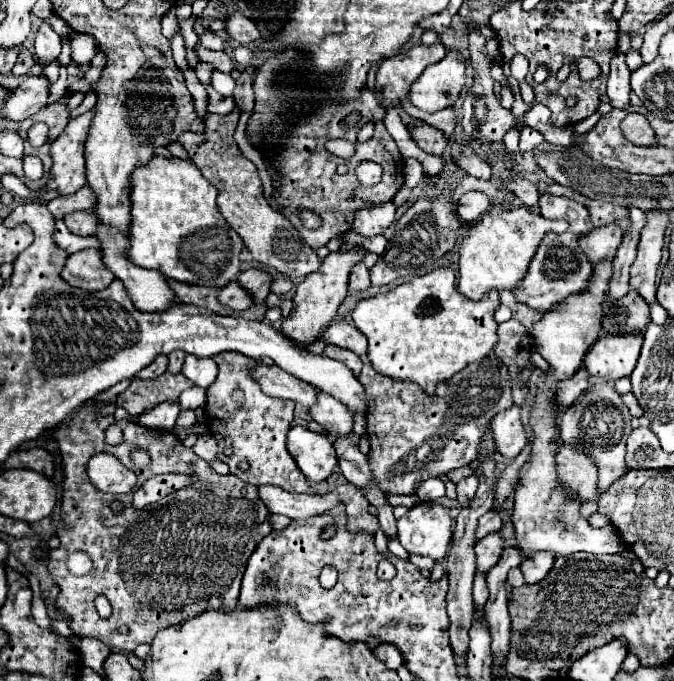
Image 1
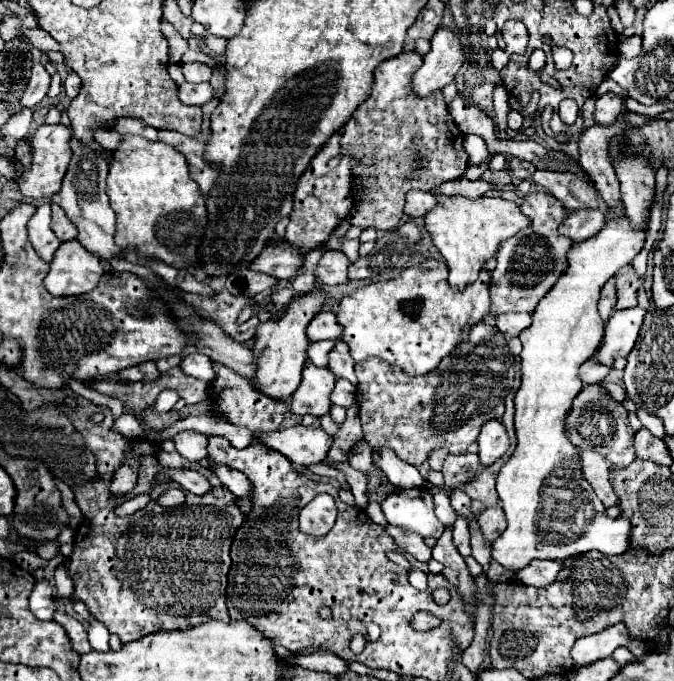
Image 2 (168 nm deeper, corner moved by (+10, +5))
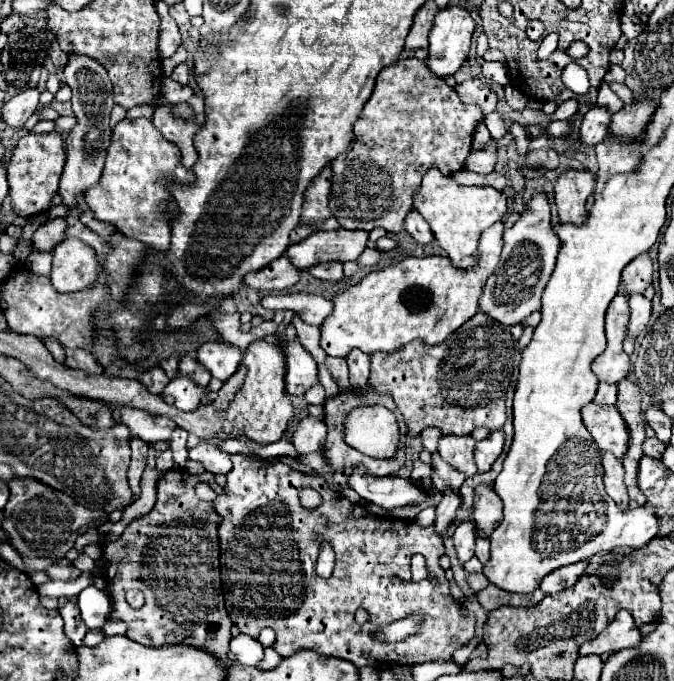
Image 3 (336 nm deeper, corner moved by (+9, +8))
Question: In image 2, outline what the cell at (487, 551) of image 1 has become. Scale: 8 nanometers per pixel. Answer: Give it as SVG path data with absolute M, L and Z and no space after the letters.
M490 506L486 508L480 516L478 516L478 524L480 530L484 534L484 538L488 542L494 542L496 536L502 534L502 530L506 528L506 518L504 518L504 510L500 506Z

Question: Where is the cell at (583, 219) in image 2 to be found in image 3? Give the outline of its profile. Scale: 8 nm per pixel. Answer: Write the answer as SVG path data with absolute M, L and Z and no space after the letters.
M567 171L555 183L555 203L561 223L583 225L587 219L585 201L595 189L595 175L591 171Z

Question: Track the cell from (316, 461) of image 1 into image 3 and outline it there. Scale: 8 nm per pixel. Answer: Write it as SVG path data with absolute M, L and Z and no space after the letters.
M307 415L305 419L299 421L291 441L297 453L307 455L307 453L321 453L325 447L325 437L327 437L325 421Z

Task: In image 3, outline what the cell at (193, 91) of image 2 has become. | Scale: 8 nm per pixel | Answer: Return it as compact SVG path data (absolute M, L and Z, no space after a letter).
M163 77L163 85L161 85L161 93L165 95L165 99L169 103L179 103L179 101L187 101L191 99L195 93L189 85L179 85L177 81L173 81L171 77Z

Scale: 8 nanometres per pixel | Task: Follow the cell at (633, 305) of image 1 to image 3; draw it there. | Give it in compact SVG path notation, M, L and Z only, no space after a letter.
M643 253L625 267L621 281L625 285L627 295L631 295L631 293L643 293L651 285L651 277L653 277L653 265L649 255Z

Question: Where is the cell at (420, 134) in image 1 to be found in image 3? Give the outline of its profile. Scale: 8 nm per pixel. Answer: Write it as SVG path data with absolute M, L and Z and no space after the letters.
M415 57L381 69L375 91L353 125L349 149L333 161L329 207L339 225L365 231L383 227L399 233L427 167L439 167L443 175L461 171L481 117L477 105L461 103L445 79L431 75L427 65Z

